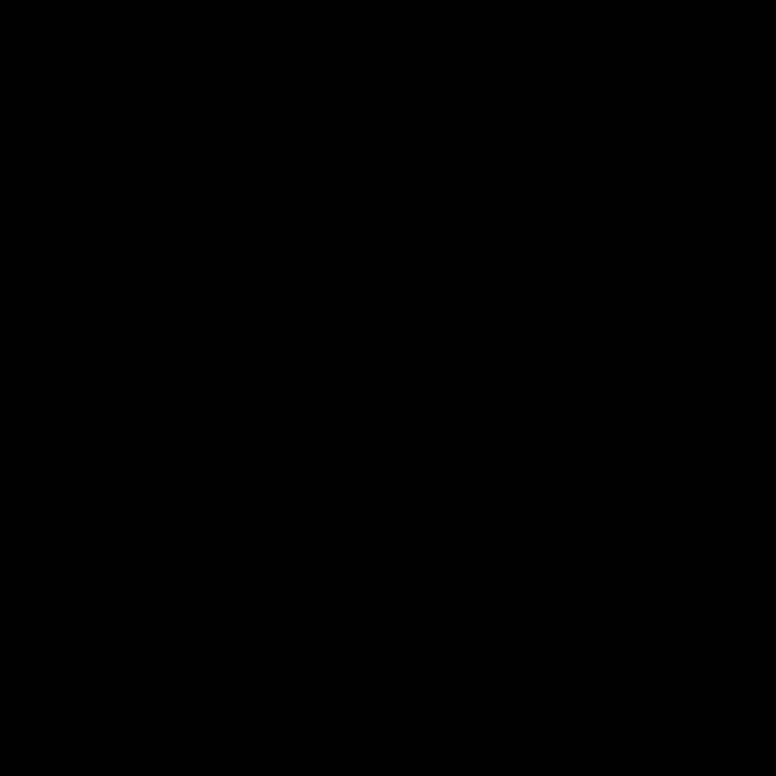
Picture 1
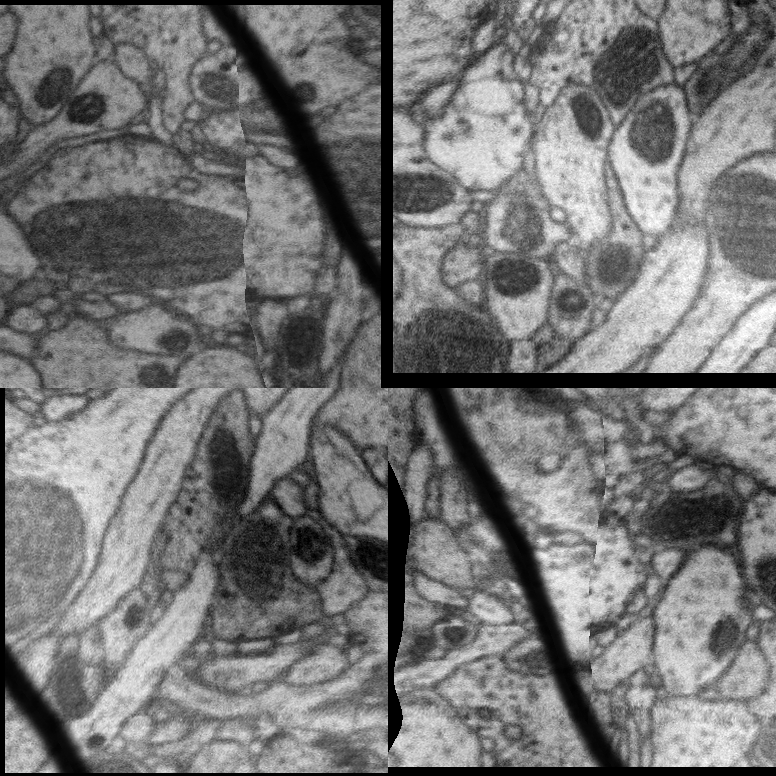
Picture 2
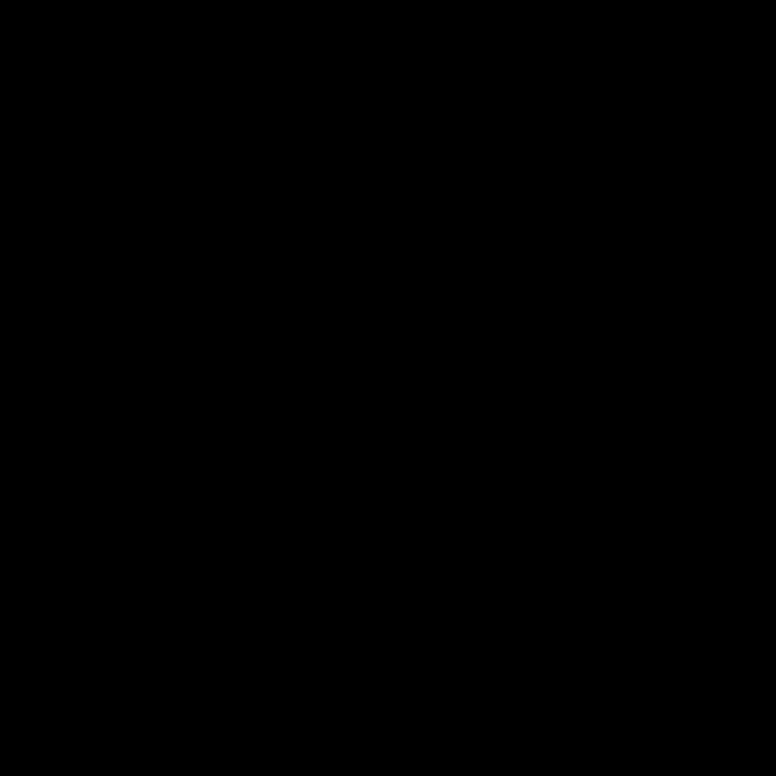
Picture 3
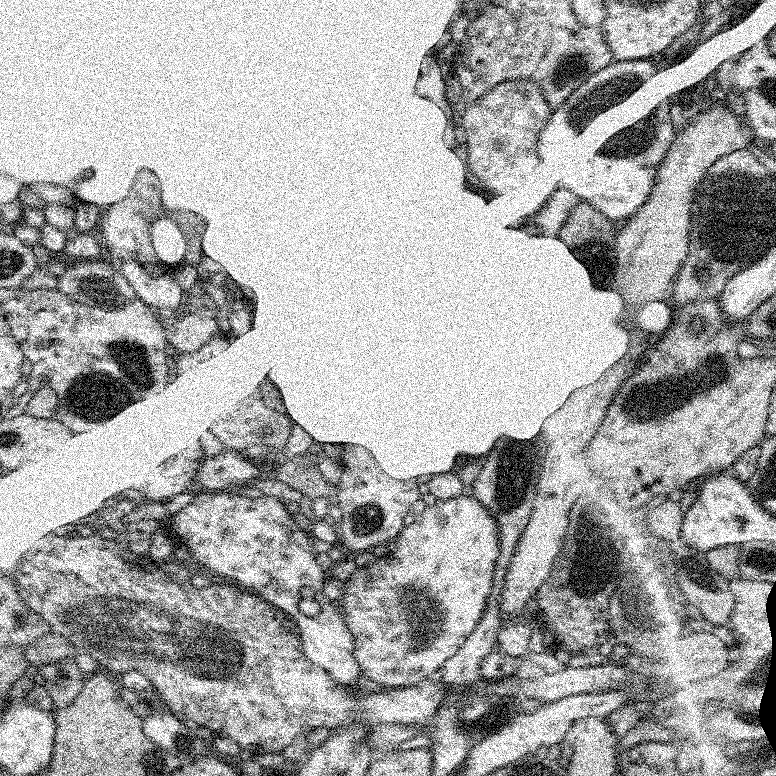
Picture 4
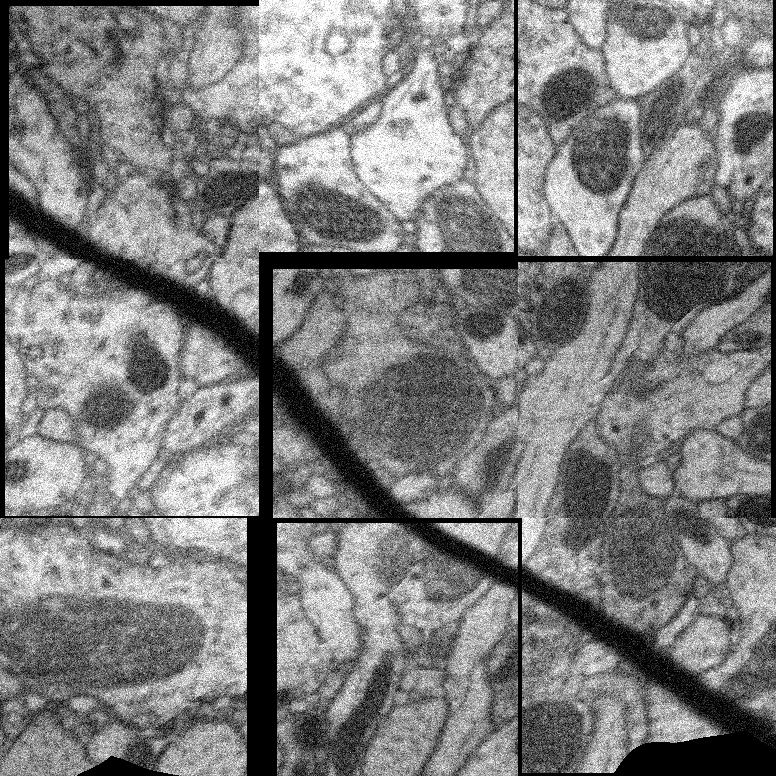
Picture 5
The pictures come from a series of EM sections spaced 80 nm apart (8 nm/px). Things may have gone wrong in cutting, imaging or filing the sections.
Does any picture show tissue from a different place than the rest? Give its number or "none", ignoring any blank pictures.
none

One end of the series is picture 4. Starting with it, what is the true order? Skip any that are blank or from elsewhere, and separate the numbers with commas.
4, 5, 2

